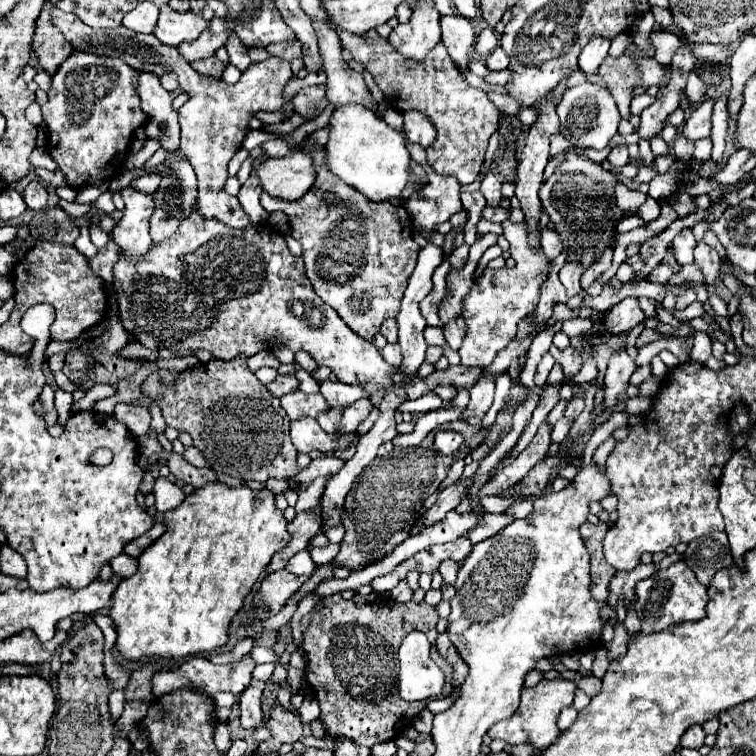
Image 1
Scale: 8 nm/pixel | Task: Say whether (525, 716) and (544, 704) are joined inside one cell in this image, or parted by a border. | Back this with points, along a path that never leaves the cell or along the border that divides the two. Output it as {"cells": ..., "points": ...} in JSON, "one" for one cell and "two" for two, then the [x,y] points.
{"cells":"one","points":[[533,705]]}

